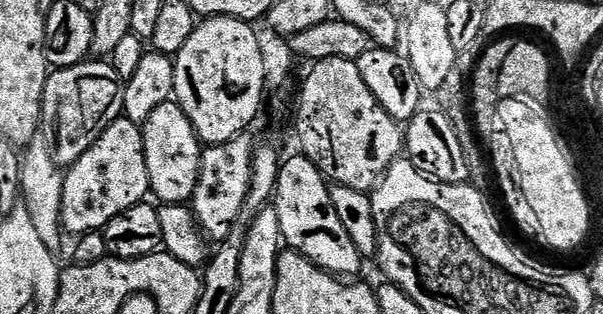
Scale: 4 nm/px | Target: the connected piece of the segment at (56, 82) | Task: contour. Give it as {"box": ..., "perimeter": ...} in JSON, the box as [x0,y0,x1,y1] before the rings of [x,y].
{"box":[45,60,126,167],"perimeter":[[[86,60],[80,66],[57,68],[50,73],[49,83],[45,89],[45,97],[52,105],[53,102],[57,105],[57,146],[55,145],[55,157],[62,167],[73,167],[101,139],[106,128],[122,117],[125,108],[126,85],[126,79],[121,78],[117,69],[105,60]]]}

